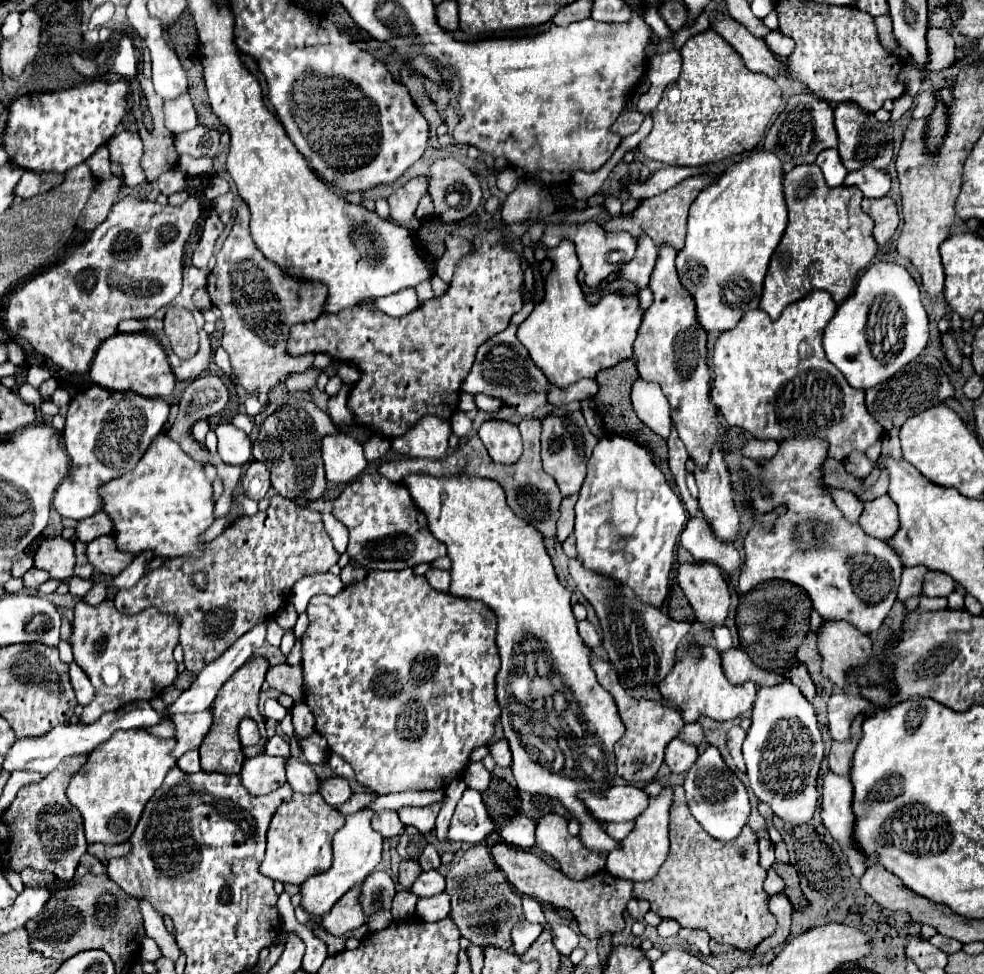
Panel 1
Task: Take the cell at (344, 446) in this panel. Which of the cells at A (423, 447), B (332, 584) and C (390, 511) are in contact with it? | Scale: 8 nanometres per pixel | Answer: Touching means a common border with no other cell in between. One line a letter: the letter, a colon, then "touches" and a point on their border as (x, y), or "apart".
A: apart
B: apart
C: touches (352, 481)

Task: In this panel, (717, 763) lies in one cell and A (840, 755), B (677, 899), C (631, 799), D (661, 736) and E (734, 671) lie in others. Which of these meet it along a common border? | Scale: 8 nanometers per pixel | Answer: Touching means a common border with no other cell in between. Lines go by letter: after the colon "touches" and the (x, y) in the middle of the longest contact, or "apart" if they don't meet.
A: apart
B: touches (702, 827)
C: apart
D: apart
E: apart

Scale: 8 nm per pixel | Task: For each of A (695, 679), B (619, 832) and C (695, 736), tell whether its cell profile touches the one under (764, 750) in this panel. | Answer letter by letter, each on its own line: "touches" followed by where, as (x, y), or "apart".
A: touches (754, 701)
B: apart
C: apart

